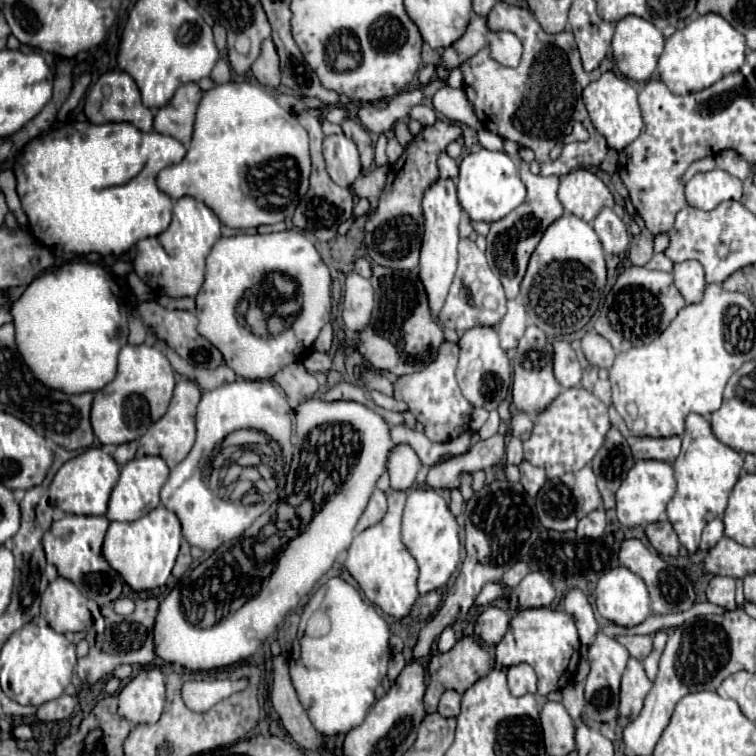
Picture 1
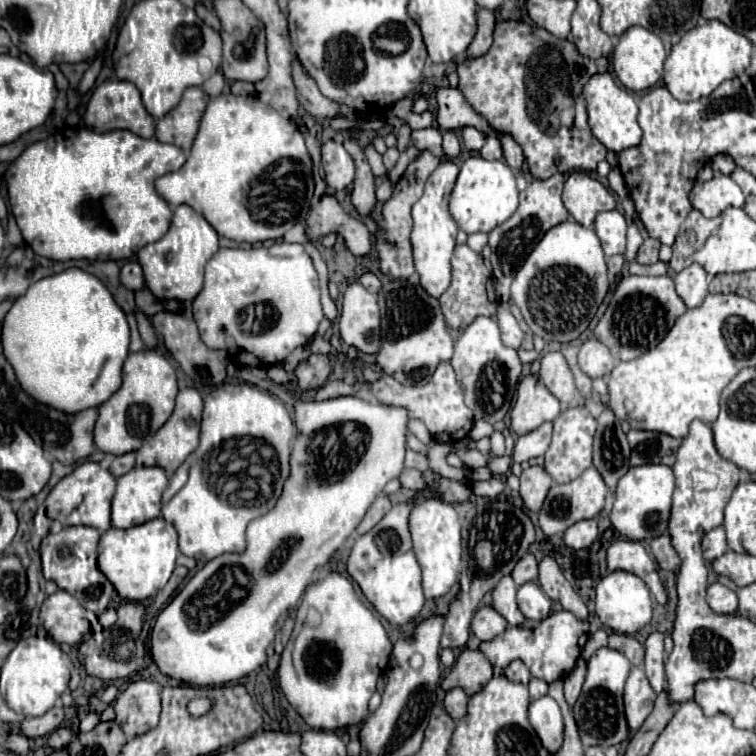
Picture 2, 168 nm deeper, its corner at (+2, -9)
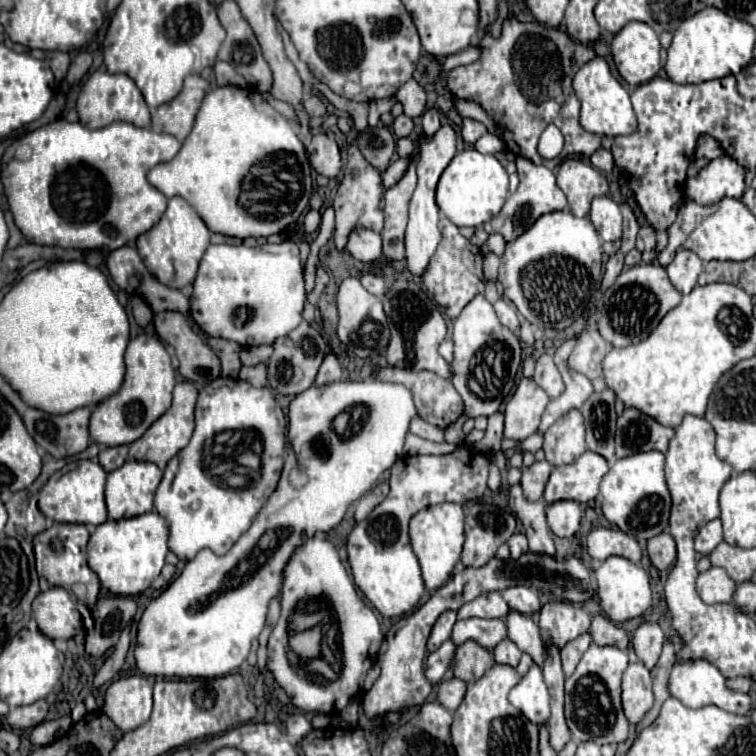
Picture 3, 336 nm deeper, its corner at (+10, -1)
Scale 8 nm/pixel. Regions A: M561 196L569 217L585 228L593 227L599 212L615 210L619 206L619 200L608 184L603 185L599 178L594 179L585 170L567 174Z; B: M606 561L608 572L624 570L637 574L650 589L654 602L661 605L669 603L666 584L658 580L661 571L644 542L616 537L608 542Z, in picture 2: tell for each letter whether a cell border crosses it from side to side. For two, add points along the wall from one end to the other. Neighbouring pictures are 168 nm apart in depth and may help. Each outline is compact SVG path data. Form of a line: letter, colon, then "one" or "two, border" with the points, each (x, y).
A: one
B: one

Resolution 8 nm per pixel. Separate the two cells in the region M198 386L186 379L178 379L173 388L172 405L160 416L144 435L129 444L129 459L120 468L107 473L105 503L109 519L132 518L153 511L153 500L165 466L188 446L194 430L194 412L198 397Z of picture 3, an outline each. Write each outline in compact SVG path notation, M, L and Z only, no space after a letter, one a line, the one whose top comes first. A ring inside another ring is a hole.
M178 379L175 388L173 388L172 405L169 410L162 414L138 441L129 444L129 457L137 461L153 462L160 470L165 470L169 460L182 448L188 446L190 437L192 437L195 426L194 407L197 403L198 393L198 386L195 386L194 383L186 379Z
M131 458L127 459L120 468L107 473L105 503L109 519L132 518L153 511L154 495L162 477L163 470L155 466L153 462L137 461Z

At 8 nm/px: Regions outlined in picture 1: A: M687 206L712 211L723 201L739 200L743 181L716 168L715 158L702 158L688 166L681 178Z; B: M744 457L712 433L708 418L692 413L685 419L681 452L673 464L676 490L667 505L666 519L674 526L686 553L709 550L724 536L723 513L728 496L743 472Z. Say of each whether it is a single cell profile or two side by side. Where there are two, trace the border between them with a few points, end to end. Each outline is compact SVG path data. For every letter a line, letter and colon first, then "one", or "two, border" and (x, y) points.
A: two, border (715, 168), (696, 172), (685, 185)
B: two, border (722, 518), (716, 516), (702, 529), (698, 543), (699, 548)

